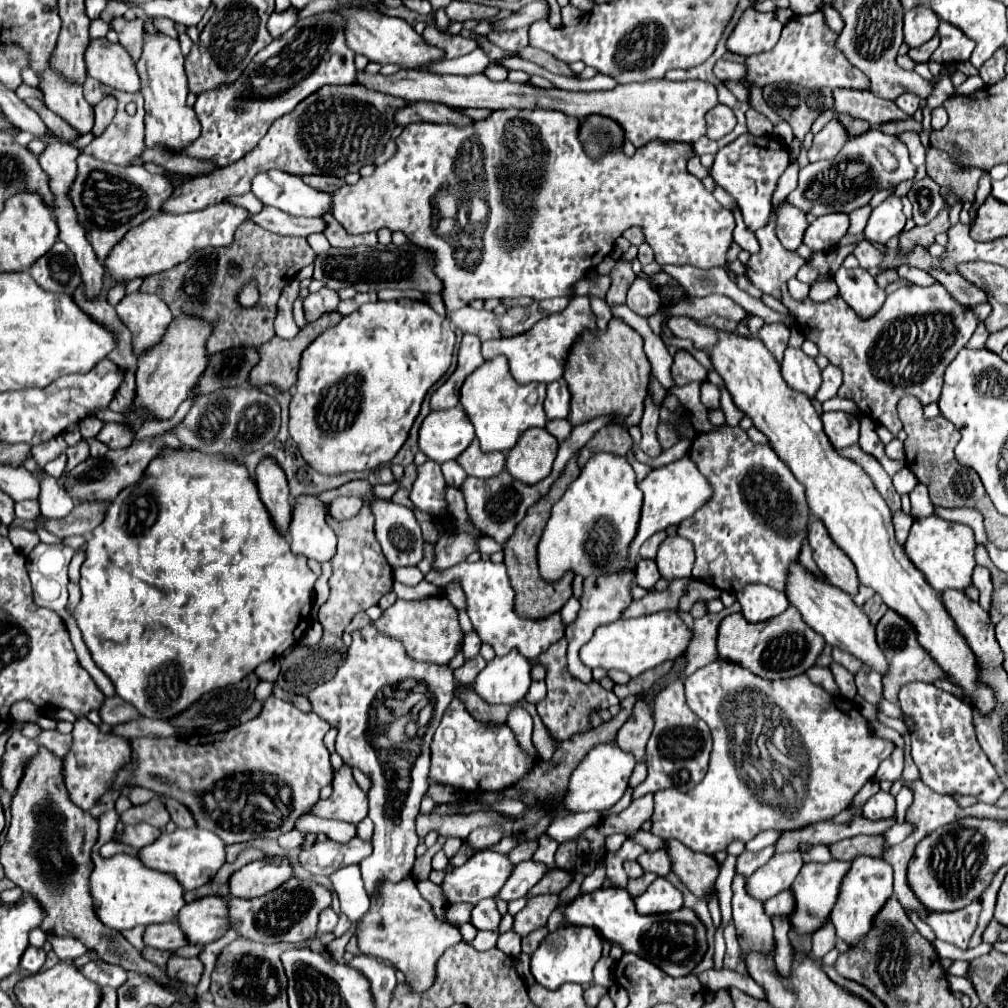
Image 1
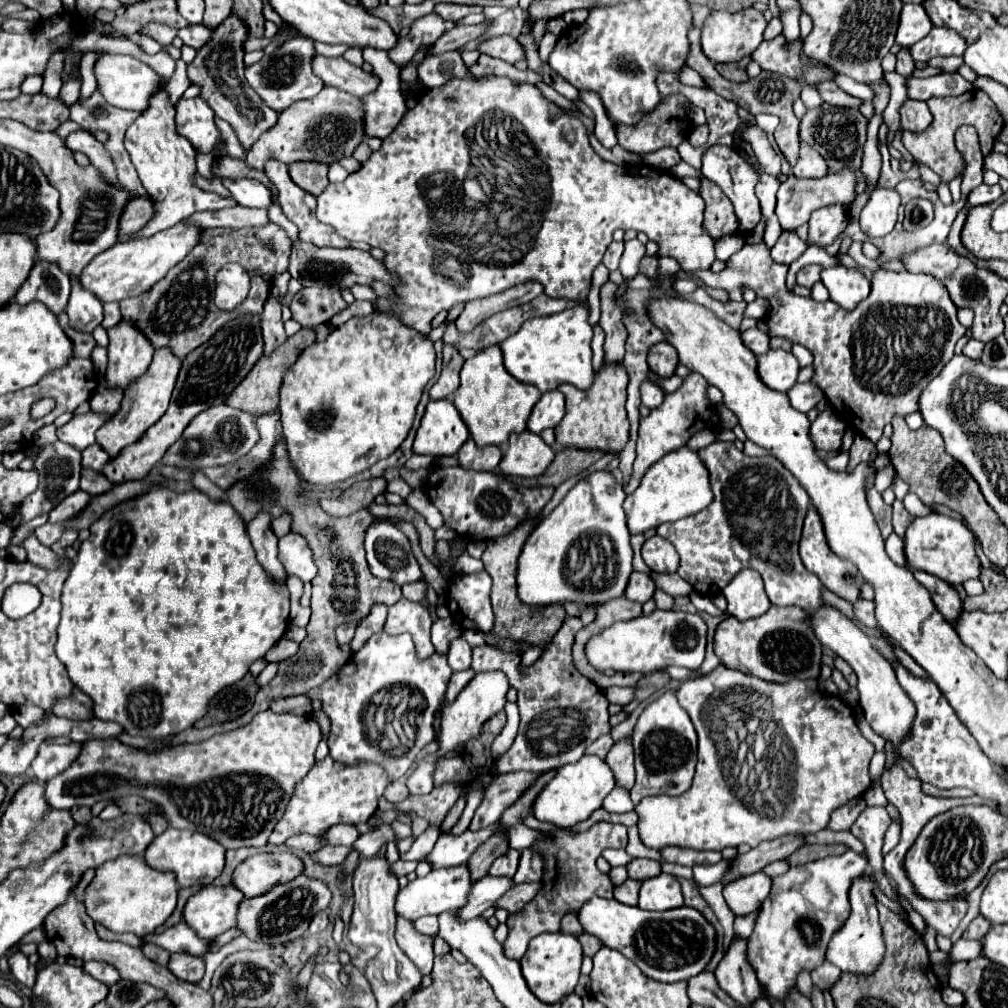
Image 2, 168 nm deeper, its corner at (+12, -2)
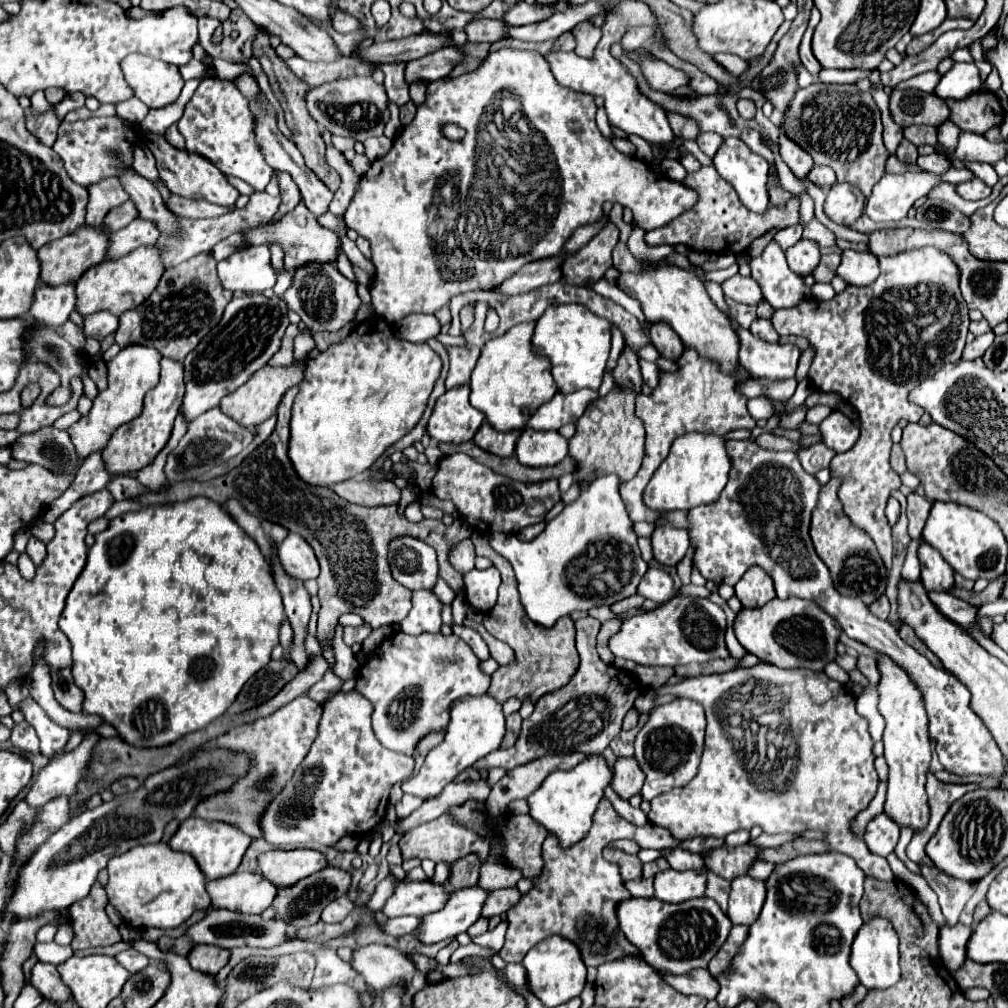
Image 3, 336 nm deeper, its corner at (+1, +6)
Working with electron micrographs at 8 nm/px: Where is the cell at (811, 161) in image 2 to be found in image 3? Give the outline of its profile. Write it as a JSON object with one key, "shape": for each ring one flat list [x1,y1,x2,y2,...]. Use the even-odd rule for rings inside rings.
{"shape":[[814,166,814,168,810,170,808,180,814,182,816,186,820,186,822,190,828,190,828,188,836,182,836,176,834,176,834,170,832,170,832,168,826,168,826,166]]}

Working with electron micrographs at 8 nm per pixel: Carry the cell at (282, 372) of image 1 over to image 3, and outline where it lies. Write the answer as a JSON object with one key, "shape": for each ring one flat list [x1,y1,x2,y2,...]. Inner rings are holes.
{"shape":[[296,362,290,368,260,368,242,388,238,388,238,392,228,394,222,402,220,402,220,410,230,416,234,422,238,422,244,428,254,428,258,424,262,424,266,418,270,418,272,414,276,414,276,408,280,404,280,398,284,396,284,392,296,384,302,382,304,376,304,362]]}

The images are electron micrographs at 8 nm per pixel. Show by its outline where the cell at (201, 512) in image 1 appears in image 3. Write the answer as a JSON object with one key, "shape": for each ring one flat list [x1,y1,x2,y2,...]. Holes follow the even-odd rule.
{"shape":[[198,498,188,502,176,502,172,506,148,506,140,512,128,512,112,520,108,530,96,534,96,542,88,552,86,566,66,598,66,608,60,616,60,628,72,642,72,674,76,686,84,692,82,712,100,716,106,724,114,726,118,730,118,736,130,746,160,748,172,744,174,740,180,740,190,732,202,730,214,718,222,716,228,710,248,678,270,662,270,652,278,644,278,630,284,618,286,614,280,592,272,580,270,566,266,564,258,544,250,536,246,536,242,528,234,524,234,520,218,504]]}

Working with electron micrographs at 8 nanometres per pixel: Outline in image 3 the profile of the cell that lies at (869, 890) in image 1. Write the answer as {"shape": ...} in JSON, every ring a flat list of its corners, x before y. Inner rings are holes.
{"shape":[[876,918,860,928,860,932,852,944,850,964,852,964,854,972,858,974,862,986,866,986,868,990,886,990,886,988,892,988,900,980,898,936,896,936,894,928,890,928,888,920]]}

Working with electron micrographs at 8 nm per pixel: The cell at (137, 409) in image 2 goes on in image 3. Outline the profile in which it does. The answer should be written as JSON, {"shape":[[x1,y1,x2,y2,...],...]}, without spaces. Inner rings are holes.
{"shape":[[162,358,160,366,162,366,160,382,152,390,146,392,142,414,136,420,132,420,130,424,118,428,114,432,114,436,110,438,110,442,106,444,106,448,102,450,102,460,106,464,106,470,112,476,130,474,130,472,138,472,138,470,146,468,148,464,154,462,154,458,166,446,166,442,170,438,174,418,176,418,176,414,182,406,182,398,184,398,184,374,182,374,180,362]]}

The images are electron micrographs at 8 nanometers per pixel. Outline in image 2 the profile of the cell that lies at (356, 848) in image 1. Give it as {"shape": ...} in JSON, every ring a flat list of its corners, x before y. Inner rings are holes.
{"shape":[[383,826,379,830,371,830,367,834,361,834,355,844,353,844,353,850,363,854,363,856,373,856,385,842,391,842,393,840,393,830,391,826]]}

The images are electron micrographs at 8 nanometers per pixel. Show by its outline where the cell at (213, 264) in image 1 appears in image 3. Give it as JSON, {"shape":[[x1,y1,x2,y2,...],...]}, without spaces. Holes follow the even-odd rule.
{"shape":[[212,252,198,254,188,262,166,270,146,304,142,304,142,308,136,308,134,312,124,312,120,316,120,326,114,340,120,348,126,348,130,344,152,346,164,358,182,362,198,346,198,342,218,324,230,300,232,292,222,288]]}

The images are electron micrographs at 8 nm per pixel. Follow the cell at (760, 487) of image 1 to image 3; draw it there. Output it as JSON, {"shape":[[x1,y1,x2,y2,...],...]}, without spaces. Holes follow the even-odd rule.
{"shape":[[728,440,726,448,732,458,732,470,724,492,716,502,690,510,690,538,696,548,694,564,700,574,716,584,734,586,750,566,760,566,772,576,778,598,798,596,816,602,840,622,850,638,886,654,910,676,922,692,930,738,948,772,1000,778,1006,768,1004,756,984,722,970,708,966,686,950,672,934,668,888,622,876,618,862,600,842,598,834,588,830,572,814,552,808,534,810,514,818,504,818,480,804,472,794,452,772,452,752,440]]}

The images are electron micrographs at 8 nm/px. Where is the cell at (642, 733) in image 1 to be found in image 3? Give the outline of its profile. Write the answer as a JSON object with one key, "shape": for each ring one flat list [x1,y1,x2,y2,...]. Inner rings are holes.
{"shape":[[618,758,614,766,614,778,612,788,622,800,630,800,634,794,642,790,644,776,638,768,638,762,634,758]]}

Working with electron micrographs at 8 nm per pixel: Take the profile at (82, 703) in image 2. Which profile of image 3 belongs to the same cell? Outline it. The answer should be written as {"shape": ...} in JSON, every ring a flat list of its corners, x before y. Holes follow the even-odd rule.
{"shape":[[70,668,52,670,50,676,52,676,54,698,60,702,60,706,64,706,70,712,80,712,80,706,82,706,82,690,74,684]]}

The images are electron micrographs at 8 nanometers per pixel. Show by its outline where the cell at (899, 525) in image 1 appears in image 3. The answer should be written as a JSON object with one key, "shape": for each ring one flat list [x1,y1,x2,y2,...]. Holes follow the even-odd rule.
{"shape":[[922,540,910,542,910,550,908,550,908,556,906,556,904,568,902,568,902,580,906,580,906,582,920,582,920,564,918,564,918,558,916,558,918,542,922,542]]}

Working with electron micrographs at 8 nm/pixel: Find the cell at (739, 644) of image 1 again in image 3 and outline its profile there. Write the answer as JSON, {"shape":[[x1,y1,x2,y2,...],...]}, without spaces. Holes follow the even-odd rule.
{"shape":[[774,598,762,608,740,610,734,622,738,642,750,652,778,668,808,668,824,670,836,658,836,644,842,632,840,624,828,616,818,604,802,598]]}

